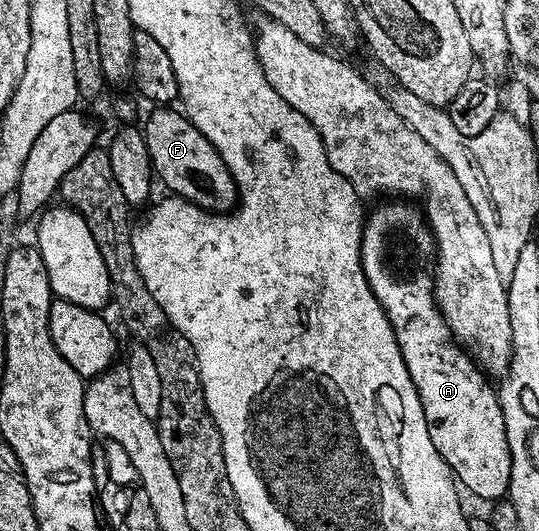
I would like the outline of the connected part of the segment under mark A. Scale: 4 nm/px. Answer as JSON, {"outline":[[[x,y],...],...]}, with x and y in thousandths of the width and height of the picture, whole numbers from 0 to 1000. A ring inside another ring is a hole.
{"outline":[[[764,380],[720,382],[727,384],[705,384],[692,399],[685,397],[675,418],[668,492],[679,516],[679,531],[686,531],[686,546],[694,546],[694,557],[701,561],[716,599],[724,599],[727,608],[738,652],[746,659],[746,674],[753,682],[753,697],[761,697],[761,712],[779,744],[783,772],[790,780],[798,810],[798,832],[805,832],[813,855],[820,855],[820,863],[835,878],[855,921],[870,919],[887,940],[905,942],[904,945],[937,940],[946,915],[950,864],[922,733],[905,725],[907,710],[892,701],[889,685],[846,646],[835,614],[827,614],[809,576],[805,520],[798,510],[796,490],[805,454],[785,397]]]}

